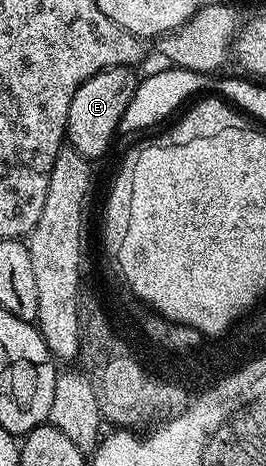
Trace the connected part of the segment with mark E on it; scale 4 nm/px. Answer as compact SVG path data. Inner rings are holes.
M114 65L111 69L100 71L96 75L92 75L92 79L85 81L82 86L72 95L72 103L68 107L68 115L66 116L66 135L65 140L68 142L69 148L75 149L81 157L87 159L95 159L94 157L102 157L115 144L116 134L119 132L118 124L124 115L124 111L128 107L128 103L132 99L134 92L138 90L140 80L139 74L133 68L125 65Z

